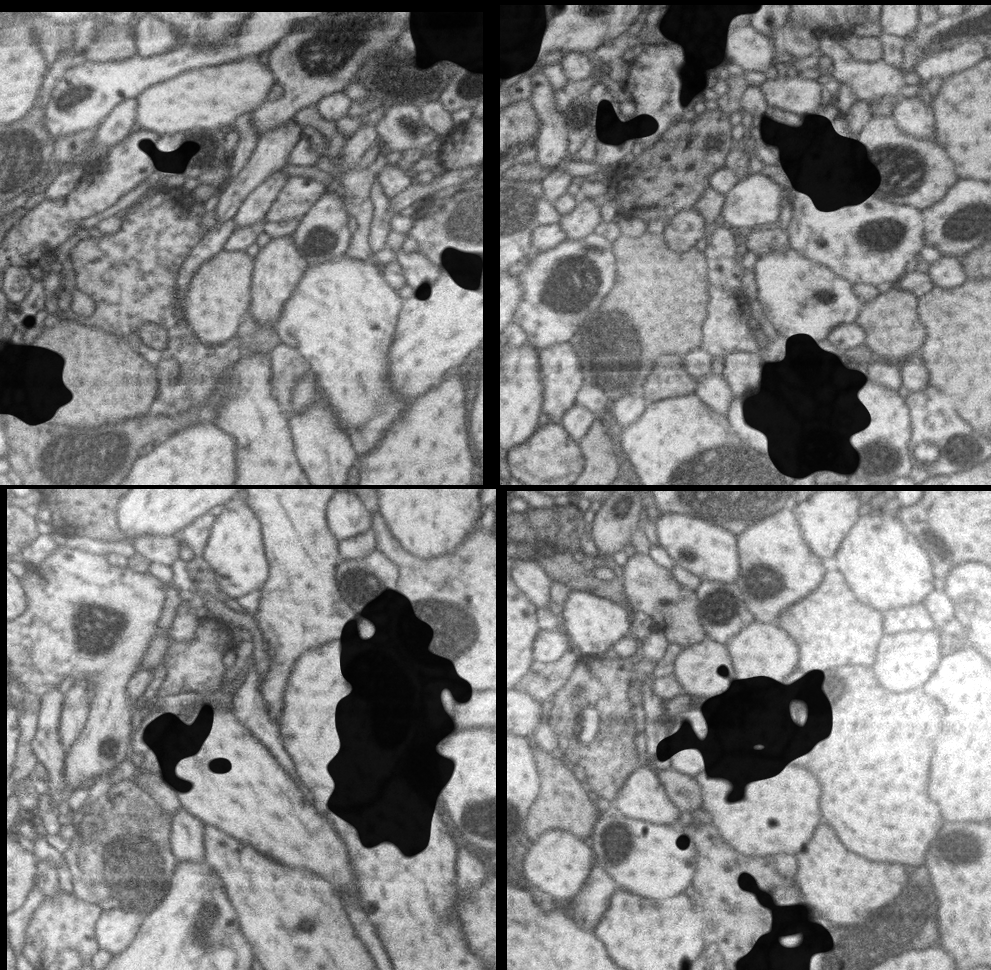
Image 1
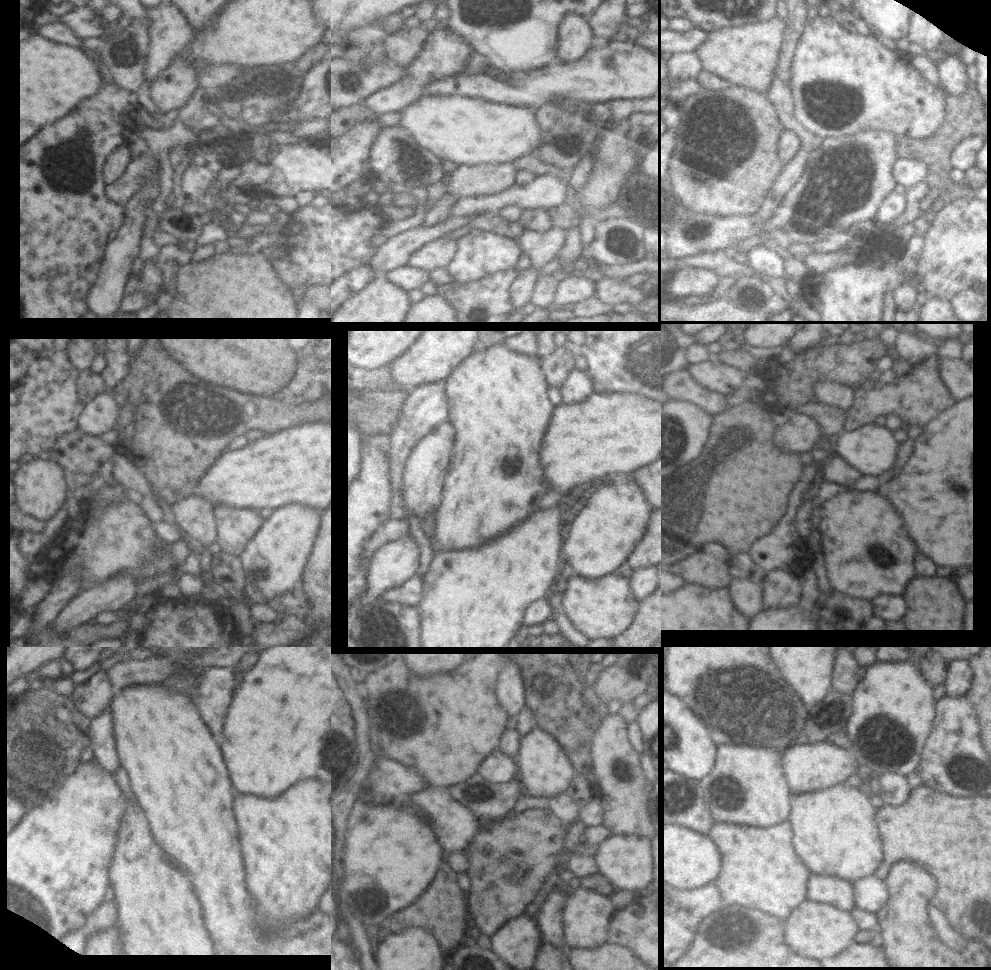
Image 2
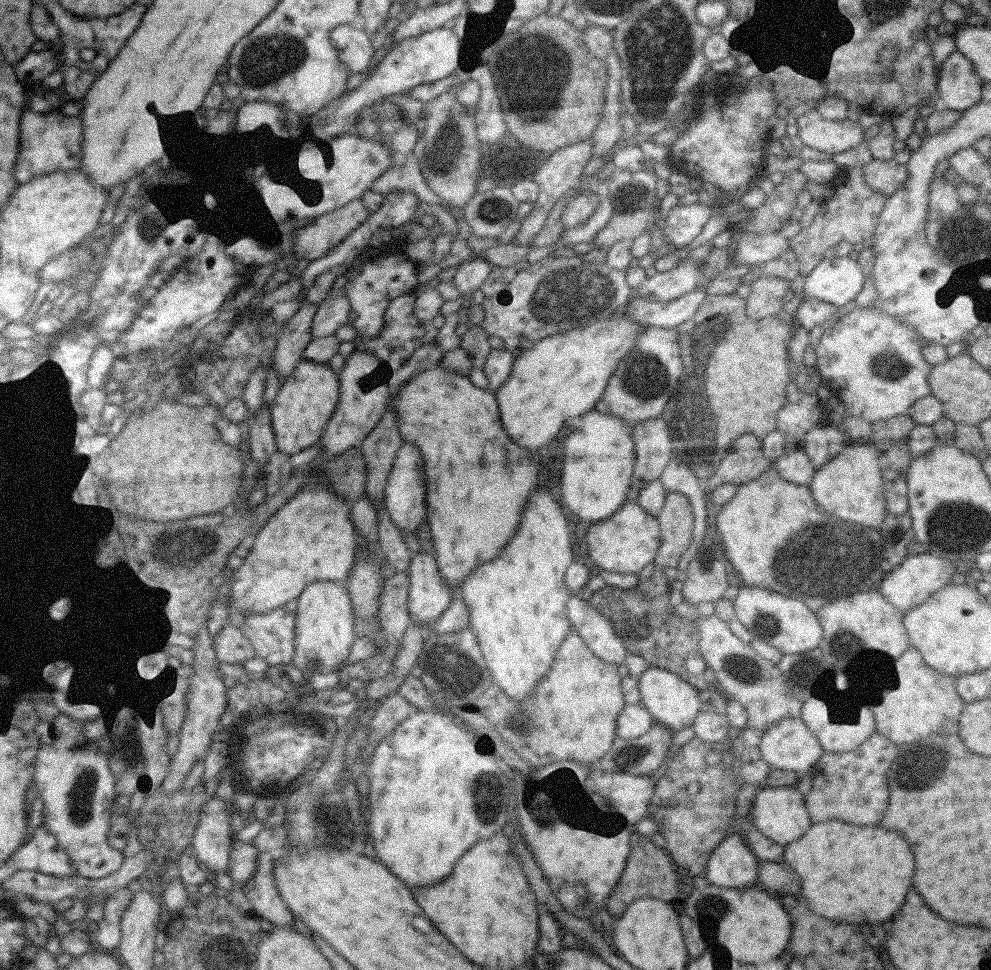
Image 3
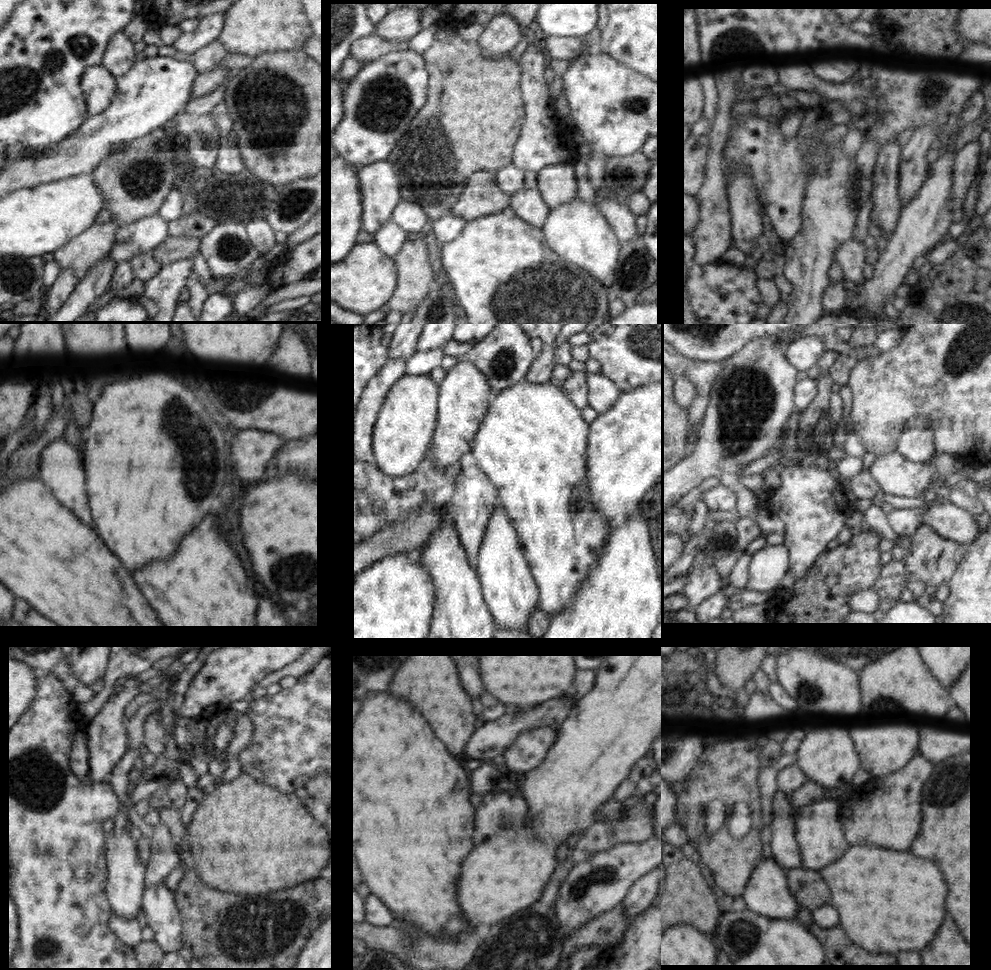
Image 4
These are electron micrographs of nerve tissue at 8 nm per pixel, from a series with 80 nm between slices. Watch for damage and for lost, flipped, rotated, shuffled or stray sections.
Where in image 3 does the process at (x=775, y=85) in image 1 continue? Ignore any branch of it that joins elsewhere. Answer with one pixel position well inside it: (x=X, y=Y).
(x=886, y=177)

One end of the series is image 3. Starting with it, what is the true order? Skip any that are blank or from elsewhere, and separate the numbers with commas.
3, 2, 4, 1

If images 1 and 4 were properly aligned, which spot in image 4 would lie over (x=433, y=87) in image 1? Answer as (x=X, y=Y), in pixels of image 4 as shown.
(x=254, y=208)

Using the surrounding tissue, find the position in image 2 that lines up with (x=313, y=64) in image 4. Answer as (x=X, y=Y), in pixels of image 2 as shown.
(x=773, y=117)

